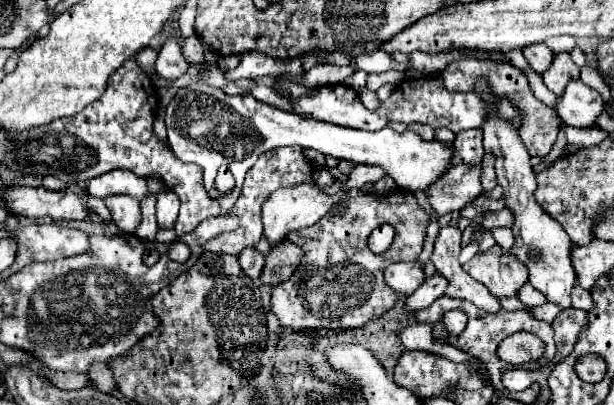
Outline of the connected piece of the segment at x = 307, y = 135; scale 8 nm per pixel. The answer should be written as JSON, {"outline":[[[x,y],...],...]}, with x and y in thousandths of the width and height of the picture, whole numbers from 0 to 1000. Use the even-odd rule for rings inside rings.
{"outline":[[[334,205],[318,220],[292,220],[279,254],[269,264],[272,343],[282,378],[295,398],[311,398],[334,422],[334,467],[344,486],[357,491],[366,516],[376,516],[389,486],[402,417],[422,393],[425,378],[461,358],[487,358],[523,373],[529,383],[565,393],[578,402],[617,407],[643,442],[647,457],[666,467],[695,467],[735,402],[738,368],[715,348],[689,348],[673,323],[643,328],[637,314],[621,323],[581,323],[516,294],[493,294],[490,284],[458,274],[435,254],[419,249],[412,235],[370,235],[357,215],[340,215]],[[360,407],[370,407],[383,437],[386,481],[357,481],[350,467],[350,437]]]}

